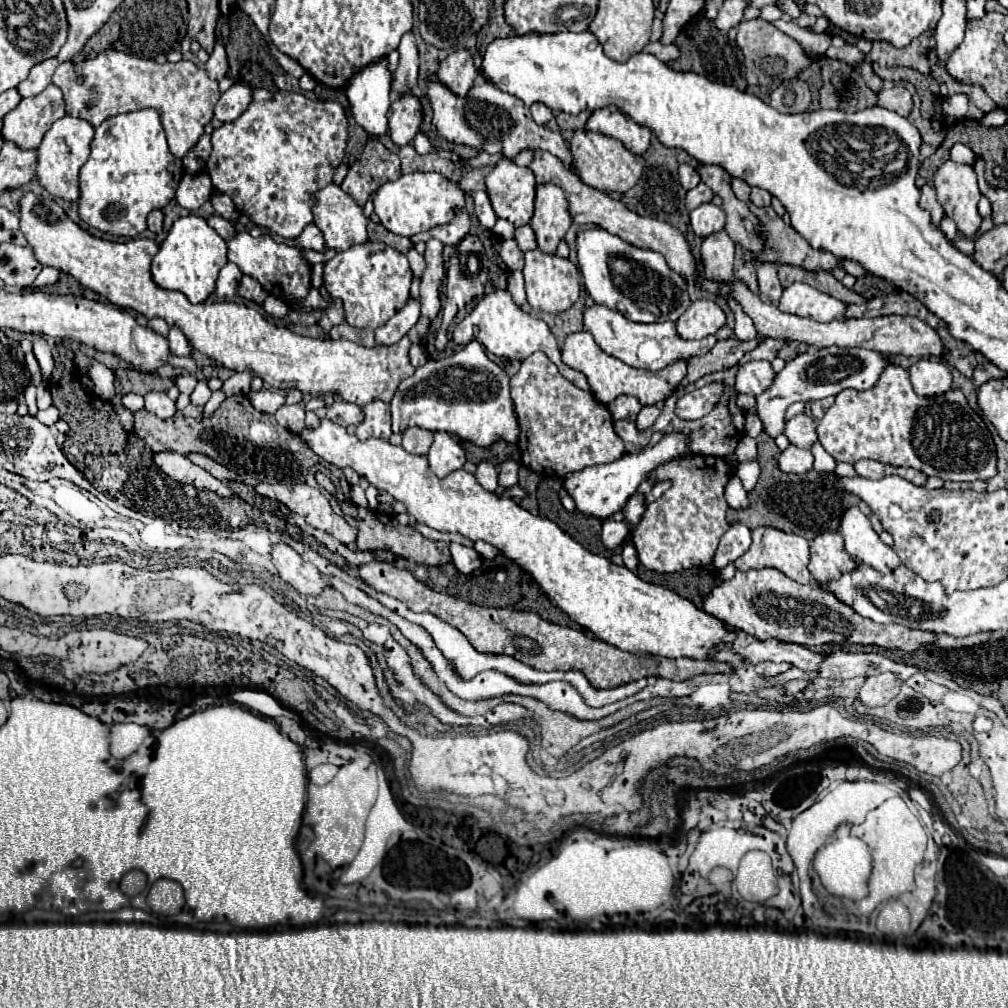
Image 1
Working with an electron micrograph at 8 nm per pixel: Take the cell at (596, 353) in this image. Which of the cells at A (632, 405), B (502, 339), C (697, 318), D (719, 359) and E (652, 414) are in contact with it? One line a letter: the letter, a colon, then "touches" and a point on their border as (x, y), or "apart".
A: touches (626, 394)
B: touches (576, 370)
C: apart
D: touches (685, 375)
E: touches (651, 405)

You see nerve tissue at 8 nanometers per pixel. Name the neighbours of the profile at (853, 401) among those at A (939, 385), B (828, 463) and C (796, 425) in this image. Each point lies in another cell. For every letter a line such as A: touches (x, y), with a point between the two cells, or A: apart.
A: touches (917, 393)
B: touches (827, 451)
C: touches (816, 431)

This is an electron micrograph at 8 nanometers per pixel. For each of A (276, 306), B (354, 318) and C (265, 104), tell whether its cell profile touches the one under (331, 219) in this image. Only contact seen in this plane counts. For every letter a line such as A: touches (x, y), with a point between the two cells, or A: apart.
A: apart
B: touches (352, 246)
C: touches (315, 201)

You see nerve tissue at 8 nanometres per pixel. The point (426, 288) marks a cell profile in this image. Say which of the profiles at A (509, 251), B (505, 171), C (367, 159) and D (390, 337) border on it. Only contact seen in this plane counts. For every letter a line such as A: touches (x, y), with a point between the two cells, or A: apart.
A: apart
B: apart
C: apart
D: touches (418, 318)

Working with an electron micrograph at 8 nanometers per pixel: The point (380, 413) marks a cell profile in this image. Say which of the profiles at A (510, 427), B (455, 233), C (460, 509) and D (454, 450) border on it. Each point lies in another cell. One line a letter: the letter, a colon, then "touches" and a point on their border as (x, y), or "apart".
A: touches (390, 419)
B: apart
C: touches (370, 438)
D: apart

